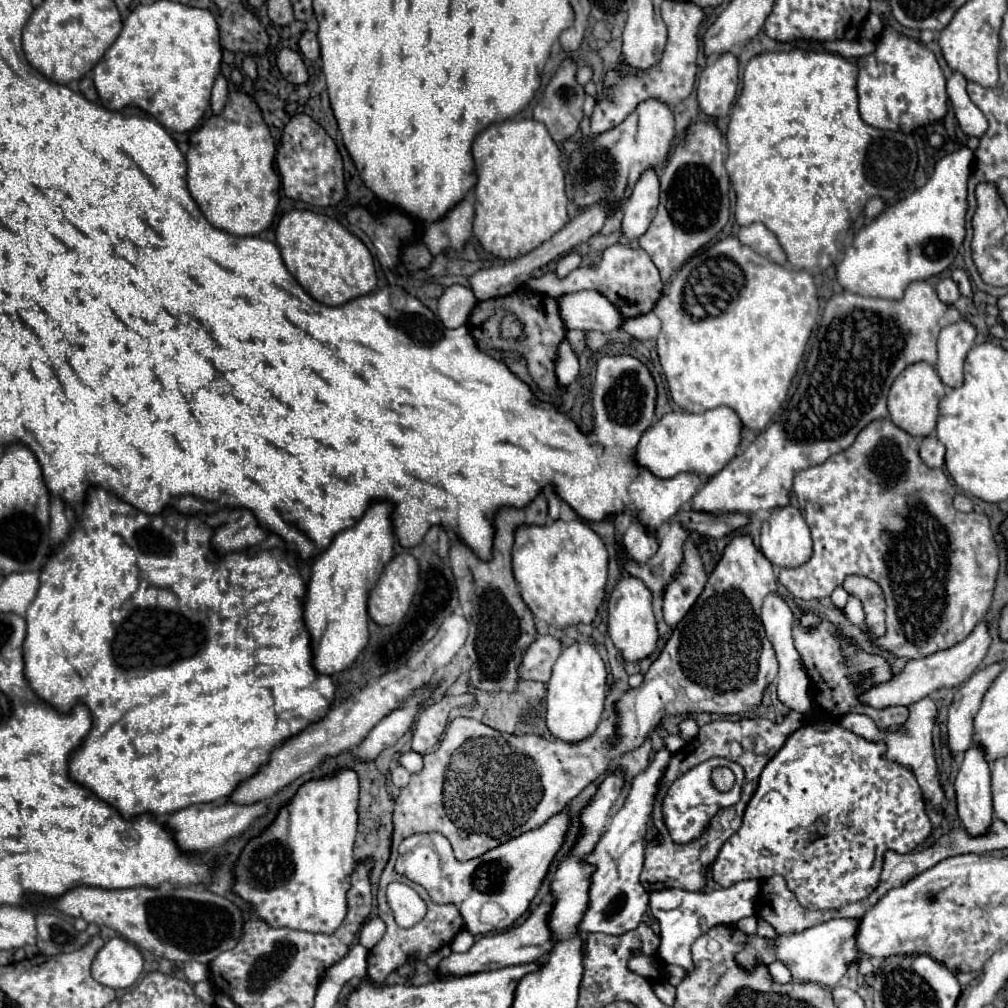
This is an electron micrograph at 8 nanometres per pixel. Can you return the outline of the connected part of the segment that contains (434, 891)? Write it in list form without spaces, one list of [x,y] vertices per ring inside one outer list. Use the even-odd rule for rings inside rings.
[[[559,813],[557,817],[551,817],[545,825],[541,825],[541,829],[523,833],[521,837],[515,837],[513,841],[507,841],[497,849],[491,849],[489,853],[483,853],[481,857],[469,859],[465,863],[455,859],[449,841],[445,841],[441,833],[421,833],[407,837],[399,845],[395,871],[399,875],[405,875],[409,881],[423,885],[430,897],[433,897],[433,901],[439,903],[442,897],[443,903],[455,903],[463,917],[465,929],[471,935],[501,931],[527,911],[531,899],[539,891],[543,877],[549,871],[555,853],[563,845],[567,829],[569,817],[565,813]],[[498,914],[505,916],[499,921],[494,920],[493,917]]]

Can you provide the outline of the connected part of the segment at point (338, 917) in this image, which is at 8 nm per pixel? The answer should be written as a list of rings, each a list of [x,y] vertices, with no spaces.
[[[351,769],[339,771],[335,777],[325,777],[305,783],[295,797],[279,811],[271,827],[251,839],[235,865],[235,893],[249,901],[271,927],[289,927],[309,933],[331,935],[347,915],[347,891],[355,867],[353,843],[357,835],[357,805],[359,781]]]

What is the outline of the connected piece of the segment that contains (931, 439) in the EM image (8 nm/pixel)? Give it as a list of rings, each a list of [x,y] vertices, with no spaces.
[[[929,435],[921,441],[919,455],[929,467],[943,467],[945,463],[945,447],[937,441],[935,435]]]

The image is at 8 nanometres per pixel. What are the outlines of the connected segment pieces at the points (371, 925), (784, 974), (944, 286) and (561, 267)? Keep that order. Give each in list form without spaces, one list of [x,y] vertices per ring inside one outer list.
[[[371,917],[363,923],[363,927],[359,931],[358,941],[363,947],[371,949],[373,945],[377,945],[377,941],[381,941],[383,933],[385,933],[385,923],[379,917]]]
[[[779,961],[773,963],[773,965],[769,965],[769,973],[771,973],[771,979],[775,983],[789,983],[791,981],[789,969],[785,969],[785,965],[781,965]]]
[[[945,277],[945,279],[939,281],[939,285],[937,285],[937,295],[939,295],[939,299],[941,299],[943,303],[947,303],[947,305],[953,305],[953,303],[961,297],[955,281],[949,279],[949,277]]]
[[[569,253],[569,255],[561,257],[561,259],[559,259],[559,263],[557,263],[557,269],[555,269],[557,277],[559,277],[559,279],[567,277],[573,269],[577,269],[577,267],[579,267],[579,263],[581,263],[581,255],[577,255],[577,253]]]

